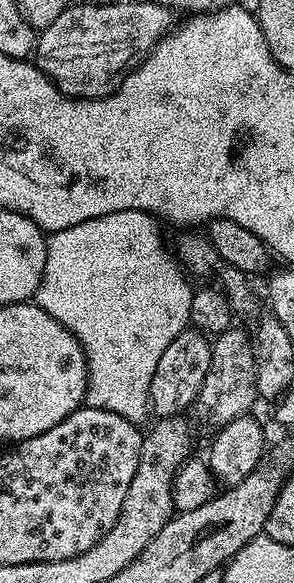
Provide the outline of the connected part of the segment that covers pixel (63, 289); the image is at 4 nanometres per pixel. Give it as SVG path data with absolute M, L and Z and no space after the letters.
M120 211L119 213L107 213L103 217L95 217L91 221L83 221L79 225L71 225L71 229L52 232L48 236L45 248L47 249L47 261L43 269L43 281L39 285L35 296L37 306L43 308L51 317L55 317L72 335L77 338L79 345L85 351L85 362L89 364L89 376L85 386L85 403L91 407L107 409L111 413L119 413L119 417L127 417L132 423L144 424L145 418L150 418L149 390L151 389L151 377L155 377L155 368L159 365L159 357L163 357L163 349L179 337L179 333L190 326L189 314L191 313L191 301L195 290L191 285L190 276L183 270L182 264L175 258L174 252L165 248L165 239L161 236L158 220L146 211Z

